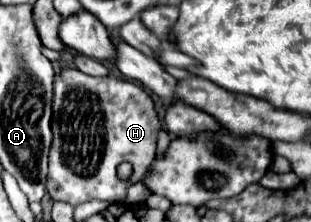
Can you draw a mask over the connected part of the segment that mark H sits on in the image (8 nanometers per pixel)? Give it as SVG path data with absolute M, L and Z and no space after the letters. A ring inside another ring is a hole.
M66 68L54 78L54 98L52 98L52 148L50 148L50 170L48 170L48 182L46 190L52 196L52 200L62 200L72 206L78 206L88 200L110 200L110 202L122 202L126 196L126 188L136 184L148 164L154 160L157 149L158 131L162 123L152 98L144 92L144 88L136 86L130 80L120 80L114 76L106 78L94 78L88 76L76 68ZM122 162L130 162L134 166L134 172L128 180L120 180L116 174L116 168Z

